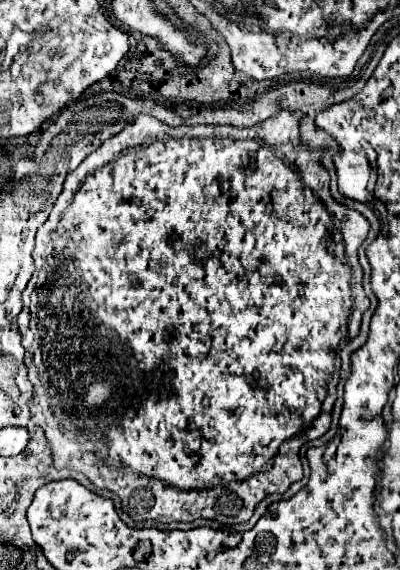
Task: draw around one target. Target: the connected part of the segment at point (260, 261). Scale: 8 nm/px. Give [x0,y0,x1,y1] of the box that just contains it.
[18,109,352,525]

